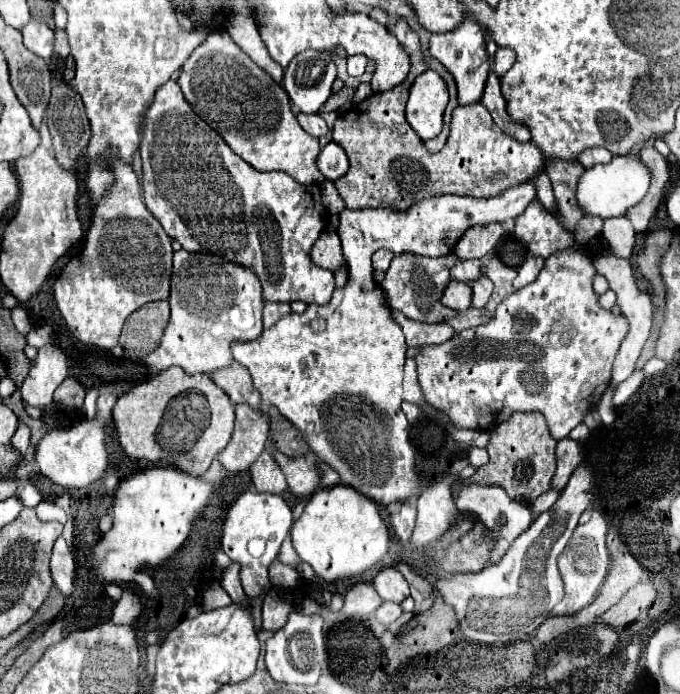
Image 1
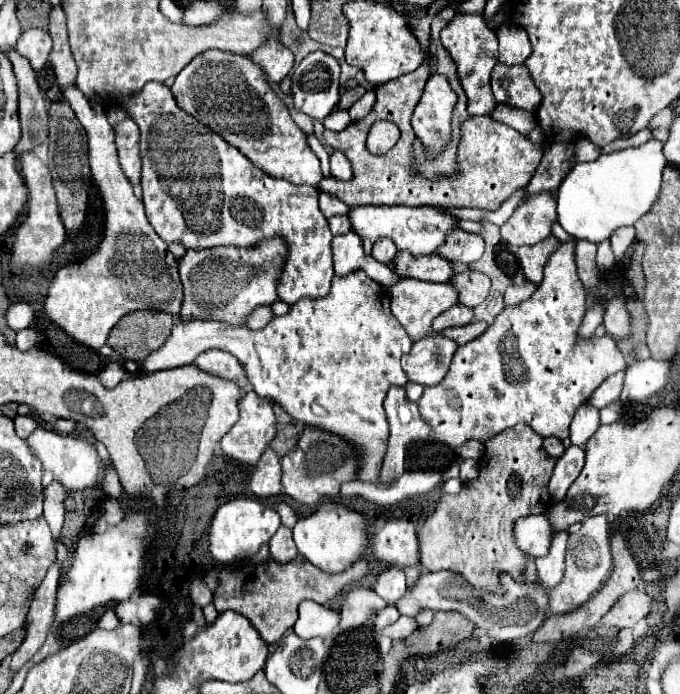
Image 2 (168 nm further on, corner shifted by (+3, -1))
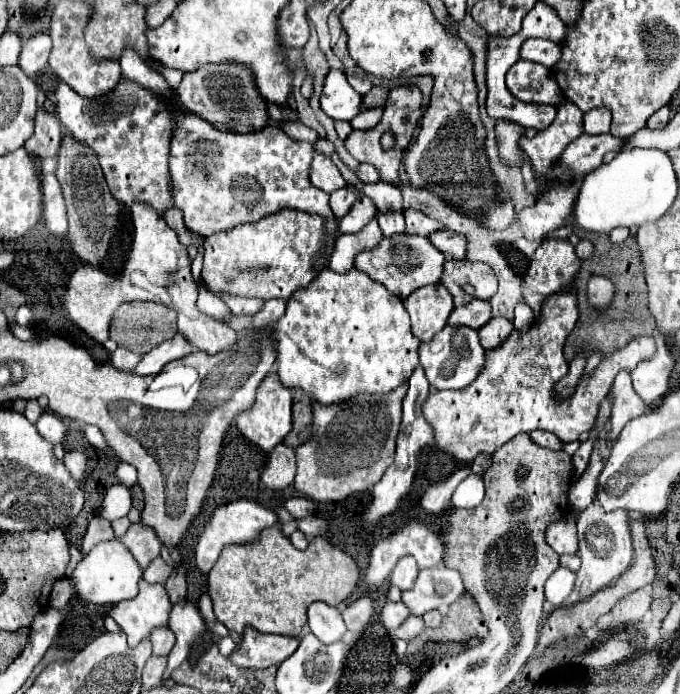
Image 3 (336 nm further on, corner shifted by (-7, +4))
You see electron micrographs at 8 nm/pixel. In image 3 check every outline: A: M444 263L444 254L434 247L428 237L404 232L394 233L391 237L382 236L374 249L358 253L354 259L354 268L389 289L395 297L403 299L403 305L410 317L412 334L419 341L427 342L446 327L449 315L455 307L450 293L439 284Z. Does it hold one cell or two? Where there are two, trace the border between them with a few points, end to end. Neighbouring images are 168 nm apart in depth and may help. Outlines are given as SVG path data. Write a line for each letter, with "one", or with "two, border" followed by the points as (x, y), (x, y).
A: two, border (438, 283), (425, 284), (416, 288), (403, 300)

